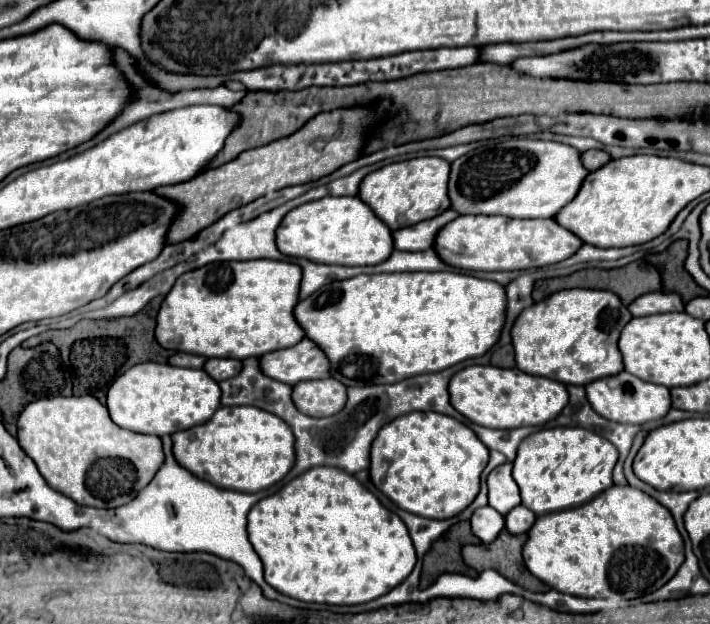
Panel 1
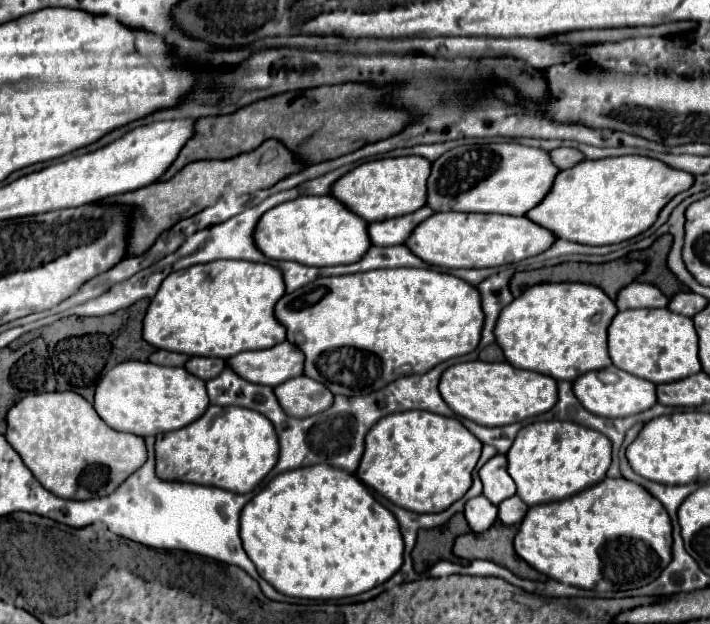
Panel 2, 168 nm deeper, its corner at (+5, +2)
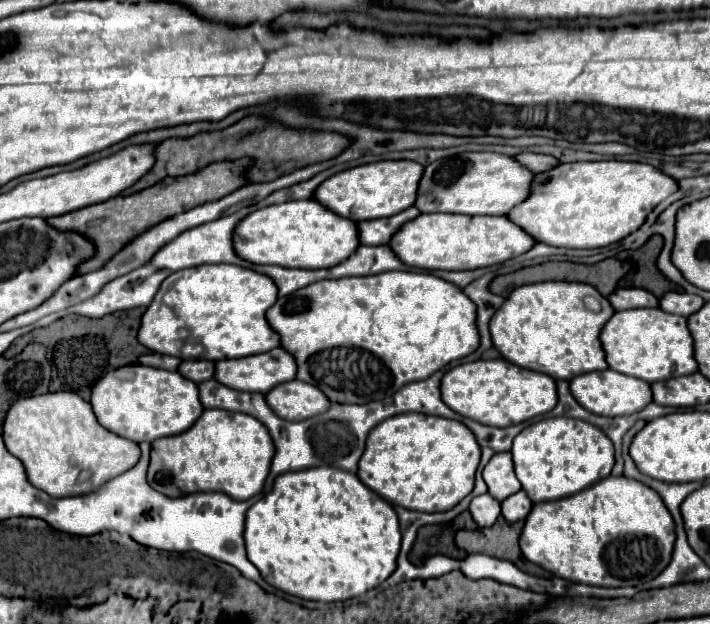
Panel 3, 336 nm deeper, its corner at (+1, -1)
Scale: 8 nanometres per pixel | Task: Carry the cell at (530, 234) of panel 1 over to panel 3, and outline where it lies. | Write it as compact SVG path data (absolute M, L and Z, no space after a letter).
M420 214L404 224L390 240L394 254L408 266L424 270L476 270L502 264L528 252L536 240L508 216L464 216L464 214Z

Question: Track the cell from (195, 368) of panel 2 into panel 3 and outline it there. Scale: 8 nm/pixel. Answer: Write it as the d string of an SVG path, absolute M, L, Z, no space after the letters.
M184 360L178 368L178 372L192 380L192 378L214 378L214 372L216 372L216 364L210 362L210 360Z

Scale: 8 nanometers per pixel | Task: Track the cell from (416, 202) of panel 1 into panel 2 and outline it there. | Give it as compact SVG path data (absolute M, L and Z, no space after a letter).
M394 157L368 161L354 167L338 181L334 181L330 187L330 195L334 195L334 199L344 203L352 213L360 215L366 223L384 221L412 213L426 205L428 175L430 175L430 161L426 161L424 157Z

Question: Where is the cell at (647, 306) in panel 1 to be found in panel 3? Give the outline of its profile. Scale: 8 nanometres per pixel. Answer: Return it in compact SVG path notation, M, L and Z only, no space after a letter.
M618 288L608 296L614 310L630 310L630 308L658 308L658 298L642 288Z

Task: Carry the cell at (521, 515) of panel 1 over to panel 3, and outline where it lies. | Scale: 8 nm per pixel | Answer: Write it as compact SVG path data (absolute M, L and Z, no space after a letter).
M520 490L512 496L508 496L504 502L502 502L502 516L508 520L508 522L518 522L518 520L524 520L532 510L532 502L528 500L526 492Z

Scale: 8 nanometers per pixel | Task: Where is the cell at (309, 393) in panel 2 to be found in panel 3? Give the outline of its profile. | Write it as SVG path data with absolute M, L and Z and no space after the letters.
M302 380L278 384L266 394L266 400L284 420L306 420L330 408L330 400L324 392L312 384L304 384Z

